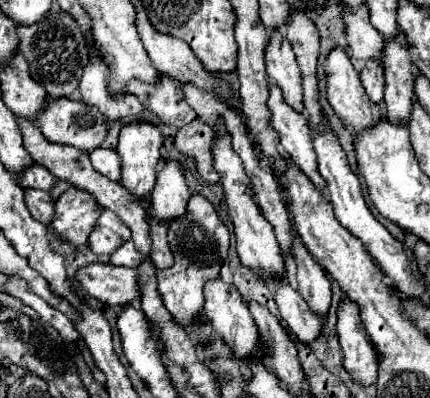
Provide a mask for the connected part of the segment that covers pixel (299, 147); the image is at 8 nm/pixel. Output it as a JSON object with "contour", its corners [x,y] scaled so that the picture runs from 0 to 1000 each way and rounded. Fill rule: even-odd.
{"contour":[[[626,211],[621,271],[630,281],[626,312],[649,337],[649,367],[677,392],[677,402],[728,452],[737,472],[756,472],[756,452],[742,447],[733,422],[733,382],[723,382],[723,347],[714,342],[714,291],[686,281],[658,246],[649,216]]]}

